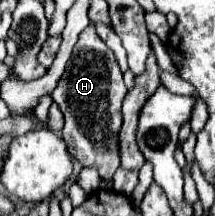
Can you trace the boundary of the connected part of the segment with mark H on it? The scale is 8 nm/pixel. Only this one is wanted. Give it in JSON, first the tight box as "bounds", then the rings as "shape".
{"bounds":[53,24,127,178],"shape":[[[89,24],[81,32],[71,60],[67,62],[67,68],[53,90],[53,100],[59,104],[59,110],[65,116],[63,138],[67,140],[71,156],[79,160],[83,168],[95,168],[103,178],[111,178],[121,166],[119,130],[123,122],[121,106],[125,94],[127,88],[113,52]]]}

